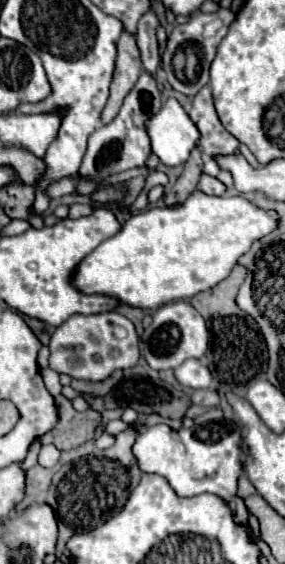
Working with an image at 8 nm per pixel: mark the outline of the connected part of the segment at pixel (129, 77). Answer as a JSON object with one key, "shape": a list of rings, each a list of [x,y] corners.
{"shape":[[[124,31],[118,41],[118,57],[116,57],[114,81],[110,85],[110,99],[102,111],[104,125],[108,125],[118,115],[124,97],[132,91],[140,73],[142,73],[142,61],[140,51],[136,47],[136,39]]]}

